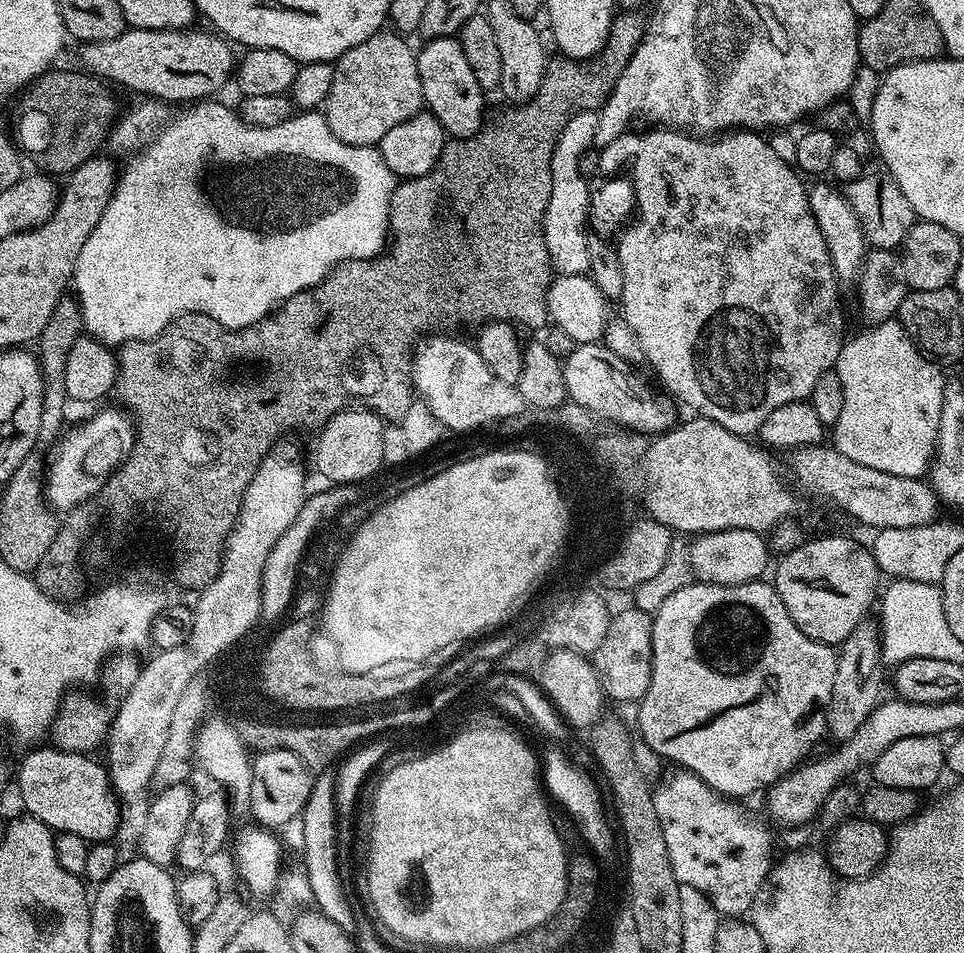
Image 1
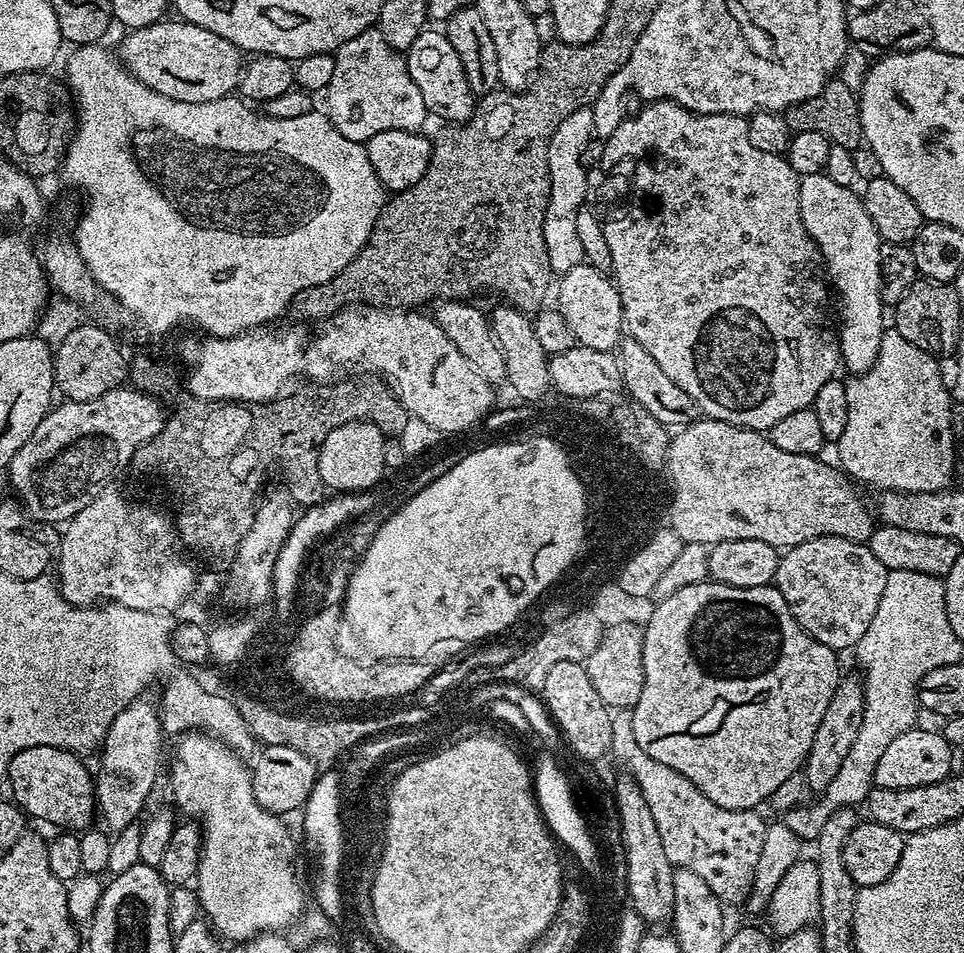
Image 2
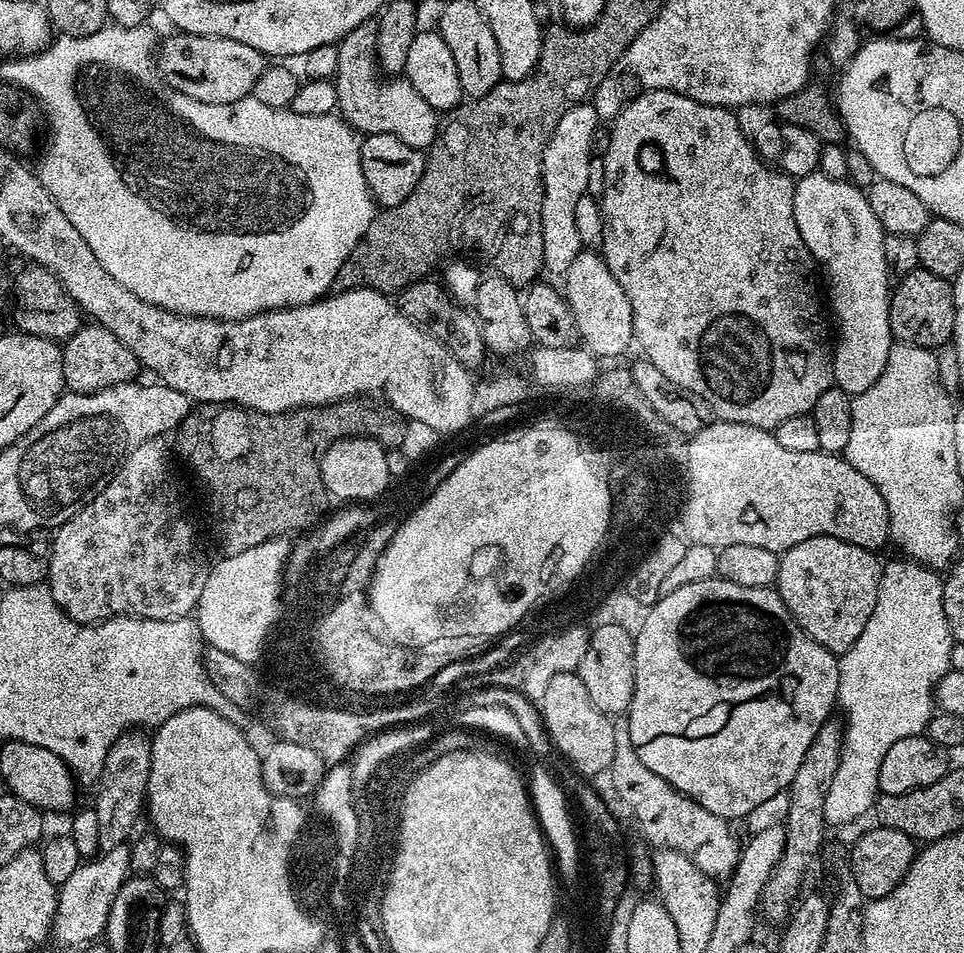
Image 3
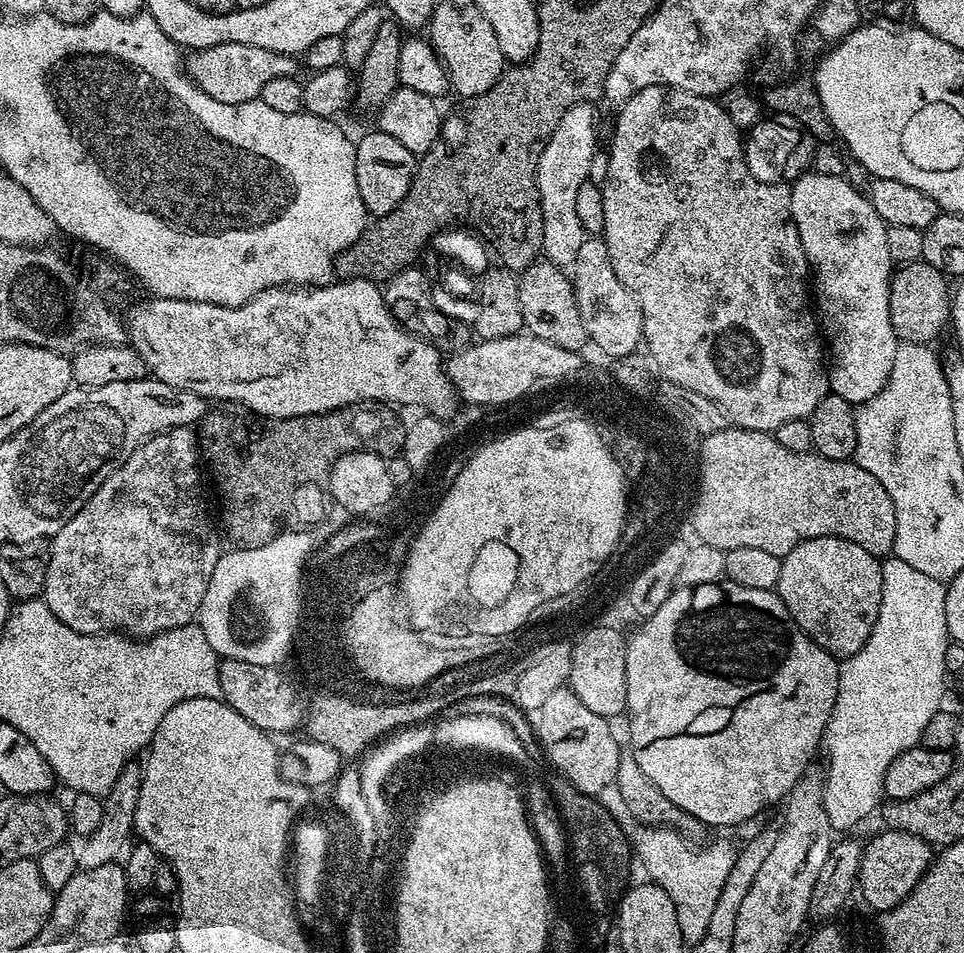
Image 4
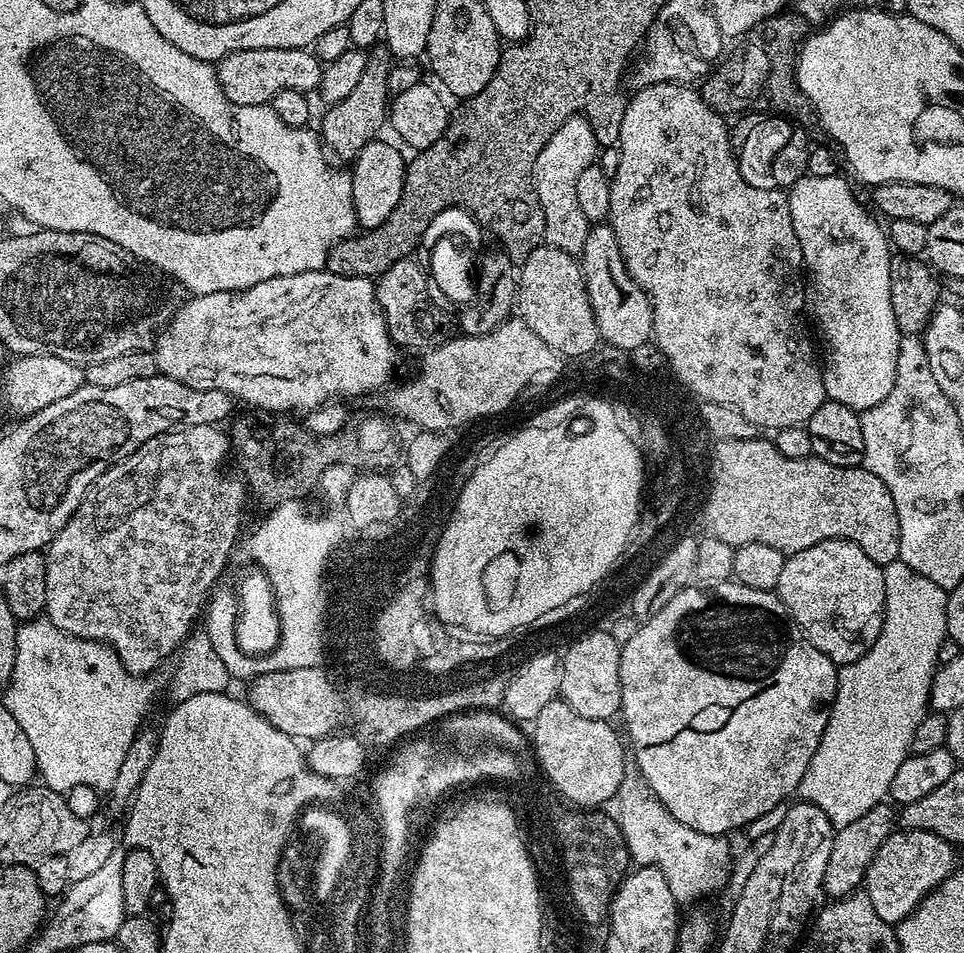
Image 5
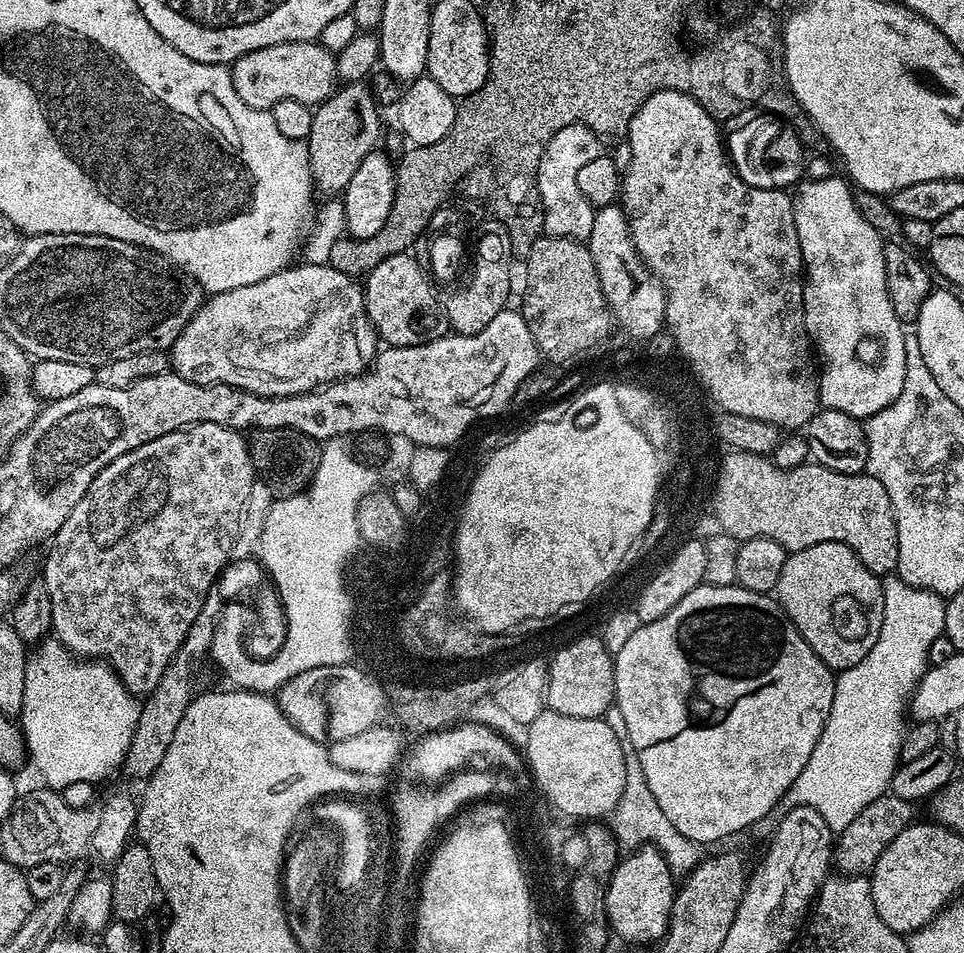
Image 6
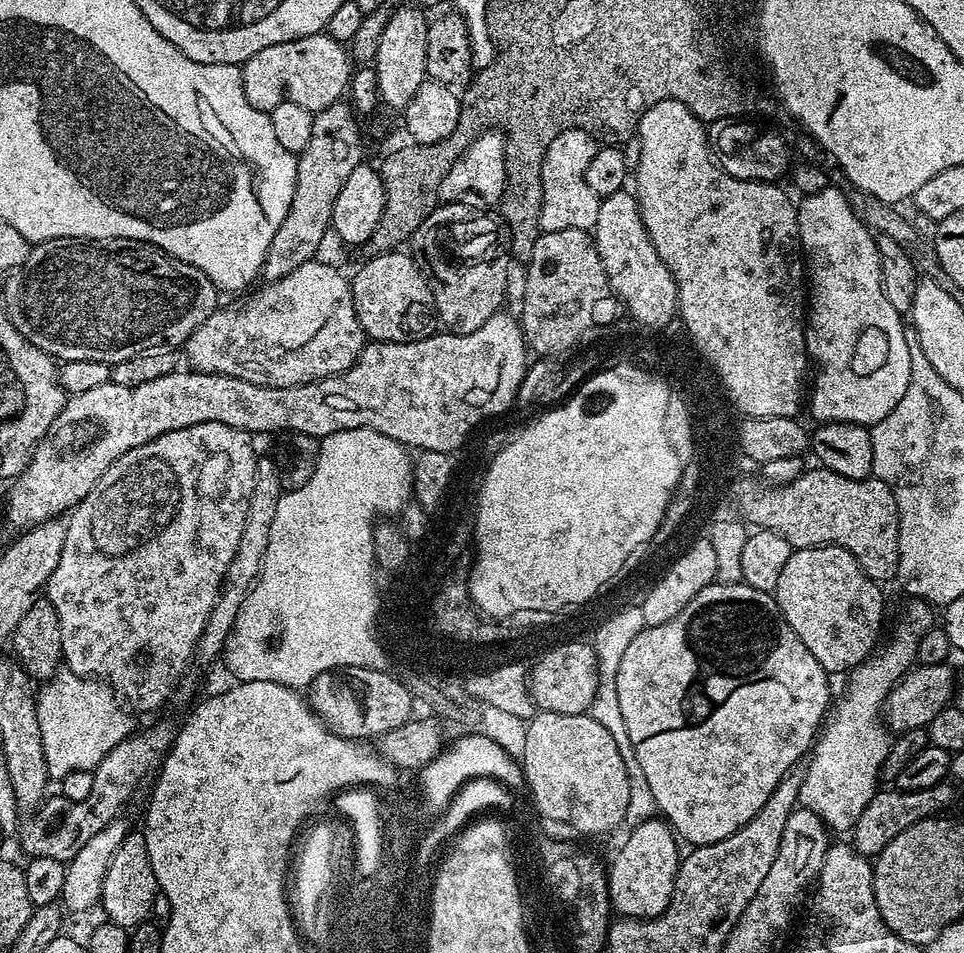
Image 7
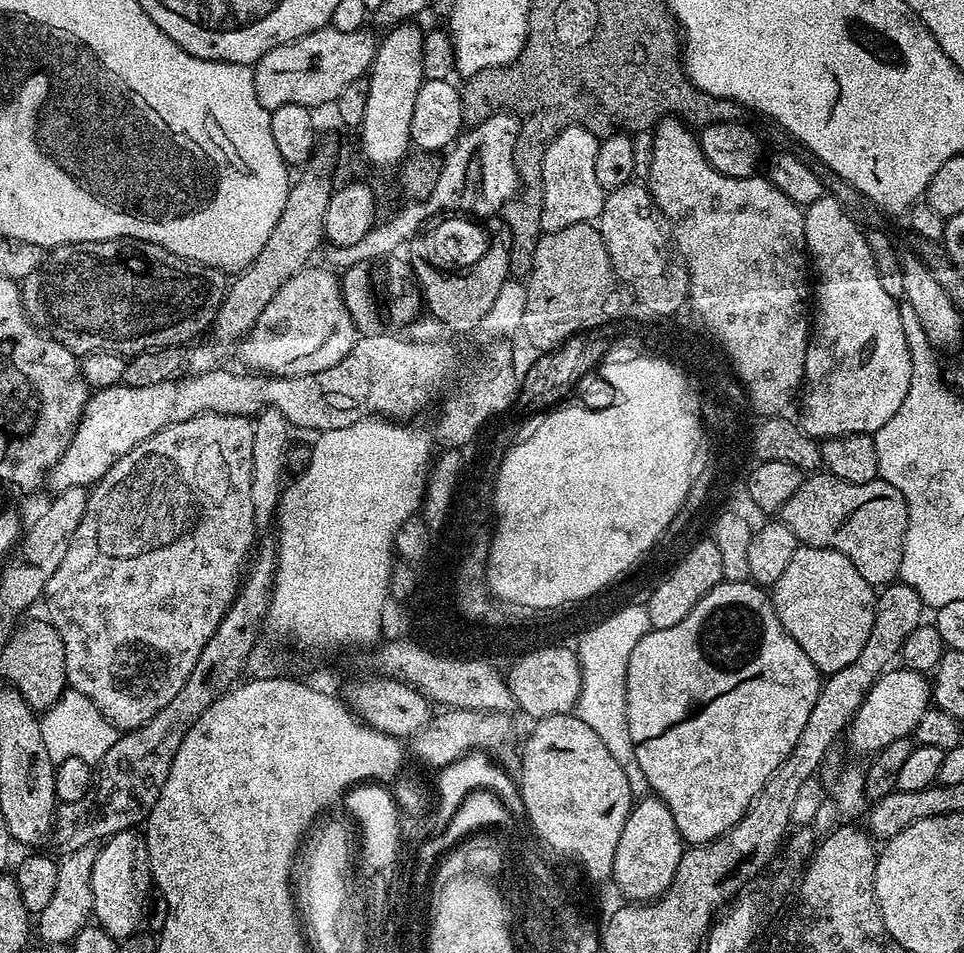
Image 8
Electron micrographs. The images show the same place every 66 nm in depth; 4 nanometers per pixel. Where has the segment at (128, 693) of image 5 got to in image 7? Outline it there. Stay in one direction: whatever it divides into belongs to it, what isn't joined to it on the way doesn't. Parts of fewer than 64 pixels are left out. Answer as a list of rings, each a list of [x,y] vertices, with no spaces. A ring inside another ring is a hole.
[[[60,670],[52,679],[39,685],[35,697],[38,730],[42,730],[42,750],[46,754],[49,777],[63,778],[71,772],[95,770],[102,762],[102,758],[106,758],[106,754],[110,754],[110,750],[114,750],[118,742],[128,739],[134,731],[132,720],[127,716],[129,713],[125,711],[116,693],[105,681]]]

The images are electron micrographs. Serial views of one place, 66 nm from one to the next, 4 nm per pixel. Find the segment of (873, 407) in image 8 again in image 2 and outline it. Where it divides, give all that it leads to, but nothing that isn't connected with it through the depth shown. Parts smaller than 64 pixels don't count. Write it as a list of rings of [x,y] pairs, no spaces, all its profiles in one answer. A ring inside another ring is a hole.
[[[823,172],[801,176],[798,206],[802,214],[802,226],[806,226],[810,238],[820,251],[820,258],[824,262],[824,271],[830,281],[835,303],[836,300],[840,303],[840,324],[838,320],[840,359],[843,367],[849,368],[849,373],[859,374],[878,356],[878,346],[886,330],[886,324],[884,324],[886,305],[880,297],[880,246],[882,241],[866,210],[863,199],[857,193],[855,196],[854,193],[852,188],[838,186],[838,182],[832,181]]]

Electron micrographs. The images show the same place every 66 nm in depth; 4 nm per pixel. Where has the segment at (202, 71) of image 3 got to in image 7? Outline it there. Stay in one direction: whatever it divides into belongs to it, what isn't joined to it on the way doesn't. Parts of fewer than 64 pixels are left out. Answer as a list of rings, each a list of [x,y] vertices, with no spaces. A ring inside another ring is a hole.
[[[319,32],[258,50],[254,58],[242,65],[242,71],[244,97],[250,106],[271,114],[274,106],[282,106],[282,102],[295,102],[297,106],[306,106],[306,110],[315,114],[326,110],[326,106],[341,103],[342,97],[349,91],[354,61],[341,41]]]

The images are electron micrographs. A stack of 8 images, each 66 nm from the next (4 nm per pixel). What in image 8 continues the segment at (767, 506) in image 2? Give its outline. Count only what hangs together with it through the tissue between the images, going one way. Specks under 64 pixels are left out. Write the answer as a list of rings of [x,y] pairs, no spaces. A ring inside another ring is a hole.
[[[812,474],[786,502],[780,519],[809,548],[833,548],[854,562],[854,570],[873,586],[887,586],[900,575],[902,546],[908,529],[906,498],[879,478],[855,484],[837,476]]]

